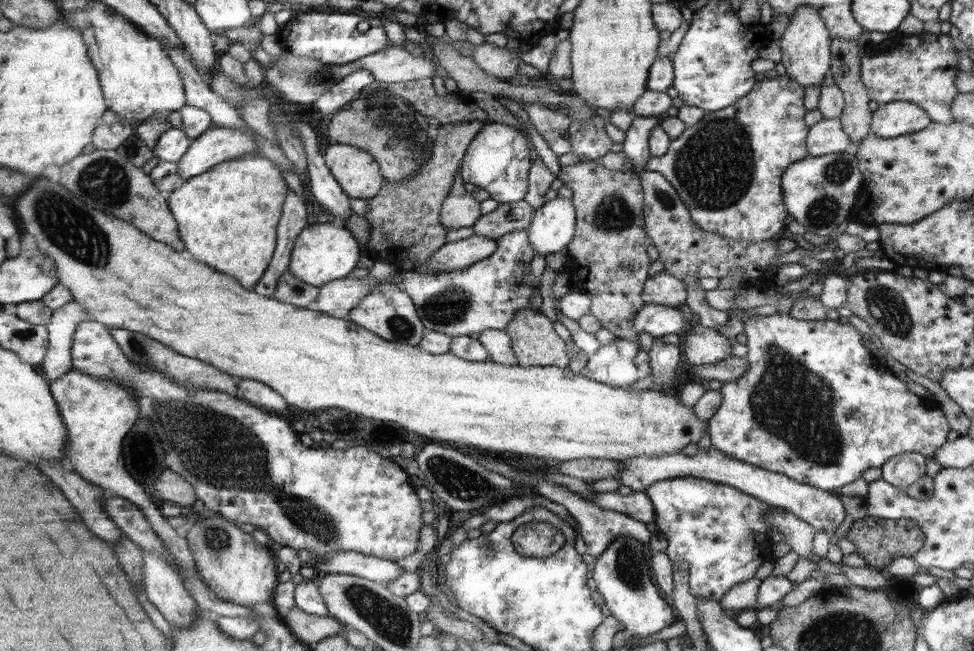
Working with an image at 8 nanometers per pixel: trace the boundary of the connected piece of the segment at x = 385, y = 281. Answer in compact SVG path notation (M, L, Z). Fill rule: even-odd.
M375 261L370 268L370 273L366 276L372 278L378 287L374 287L358 306L350 311L349 319L357 322L362 328L369 329L370 332L377 333L384 340L397 343L406 343L416 346L422 340L422 335L426 330L424 322L421 320L417 305L413 303L409 293L402 291L402 288L392 283L392 276L399 272L397 265L386 263L385 261Z

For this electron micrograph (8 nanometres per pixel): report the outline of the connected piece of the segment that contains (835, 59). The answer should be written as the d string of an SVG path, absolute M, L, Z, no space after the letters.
M841 39L831 40L832 48L832 78L845 95L845 110L841 118L842 129L846 130L846 134L850 136L850 142L853 147L858 146L858 142L862 142L871 132L871 123L873 120L873 112L870 110L868 102L870 102L869 94L866 86L861 78L861 53L859 52L860 43L856 41L844 41Z

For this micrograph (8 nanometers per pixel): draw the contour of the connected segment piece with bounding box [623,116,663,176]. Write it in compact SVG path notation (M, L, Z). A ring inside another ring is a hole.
M635 116L630 129L626 130L623 153L632 163L632 170L638 171L638 176L646 171L648 160L652 158L648 144L650 132L656 130L662 119L663 116Z

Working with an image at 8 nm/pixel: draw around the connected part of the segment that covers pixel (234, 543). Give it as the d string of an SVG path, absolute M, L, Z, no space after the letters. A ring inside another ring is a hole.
M200 518L192 524L186 539L196 558L198 575L221 600L251 607L256 602L268 602L276 586L276 560L268 546L260 546L253 537L226 518Z

